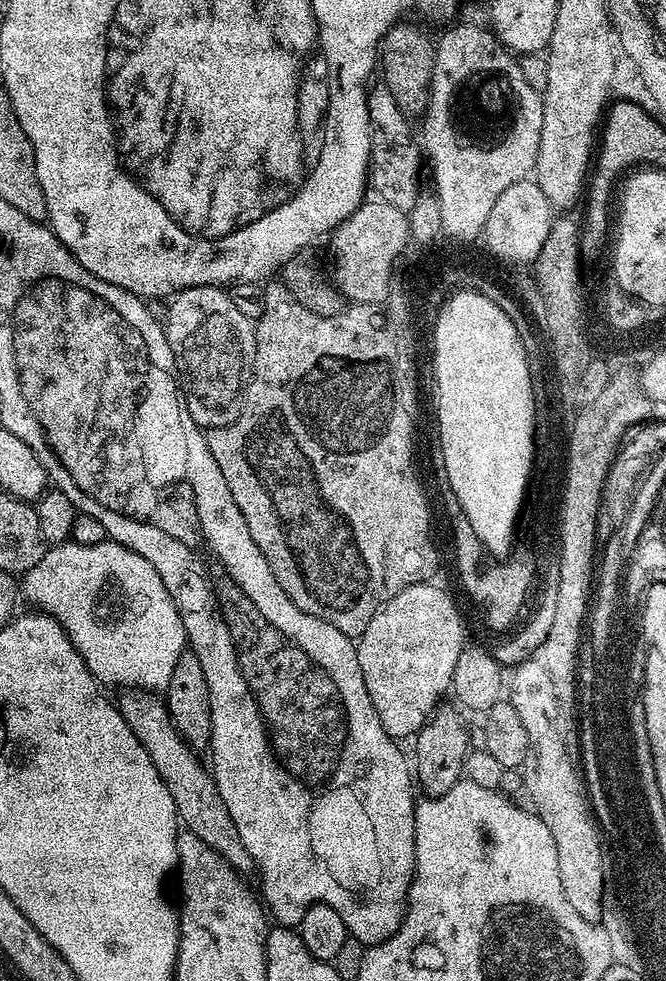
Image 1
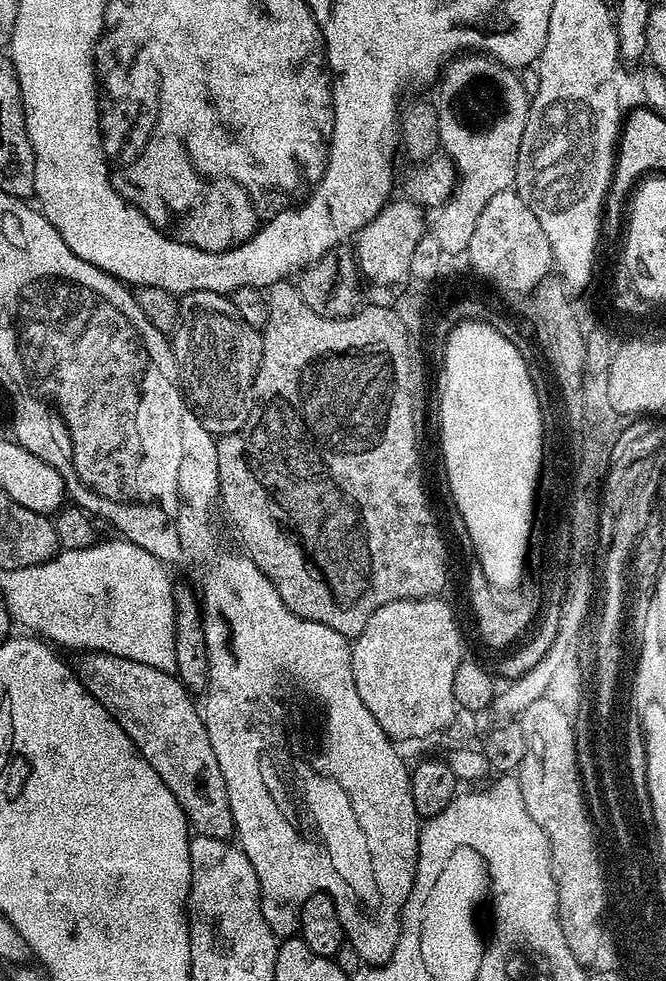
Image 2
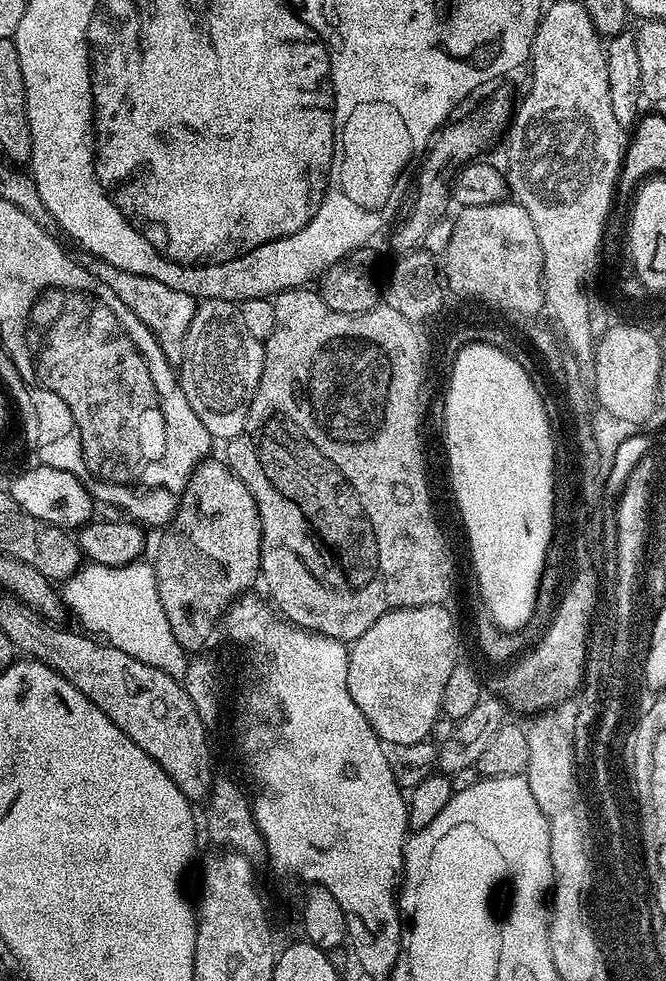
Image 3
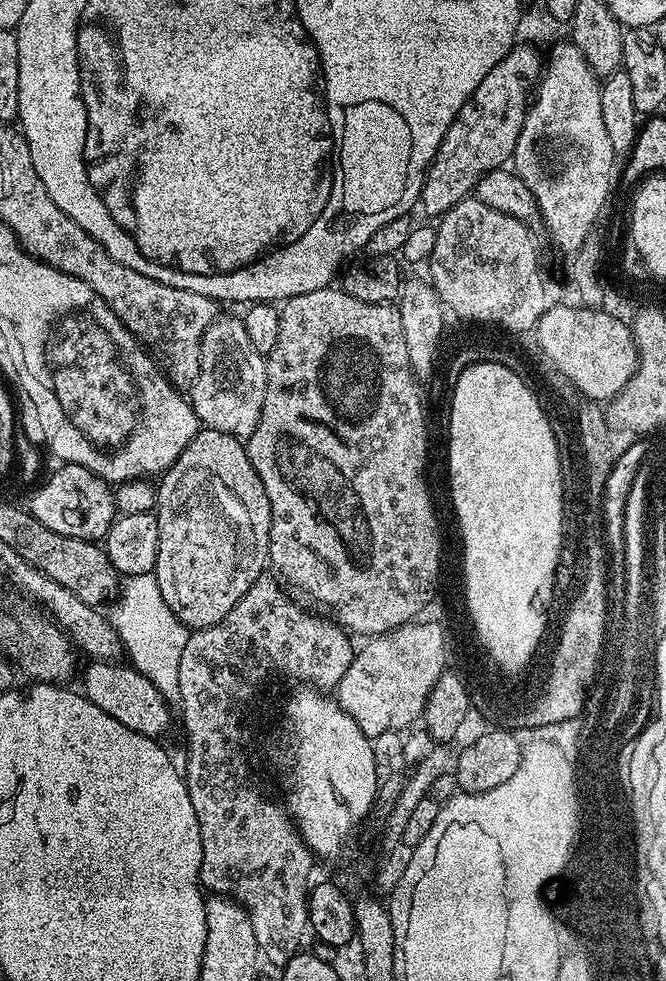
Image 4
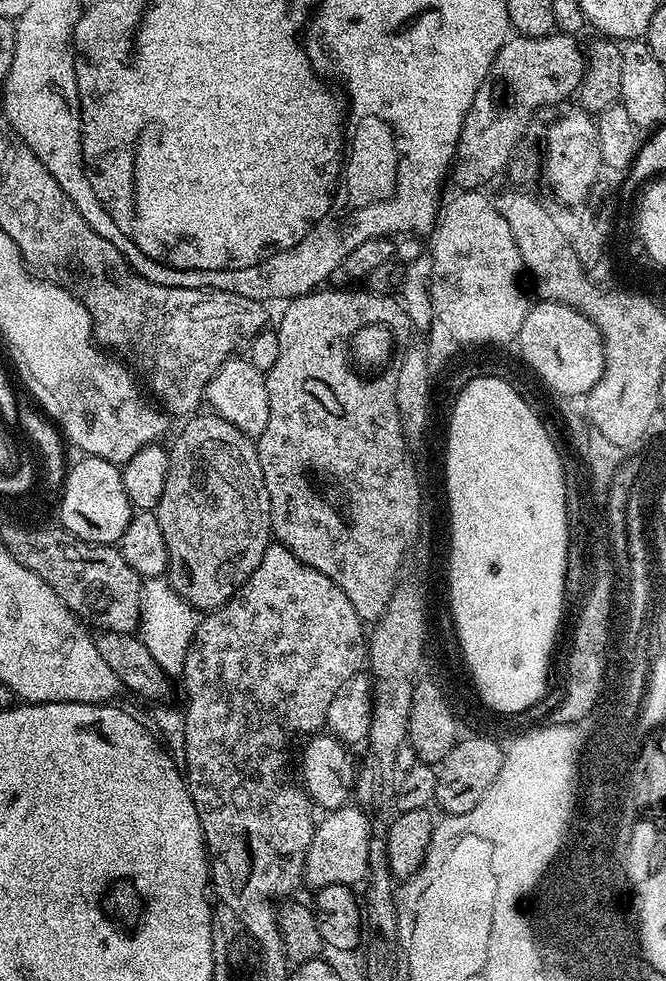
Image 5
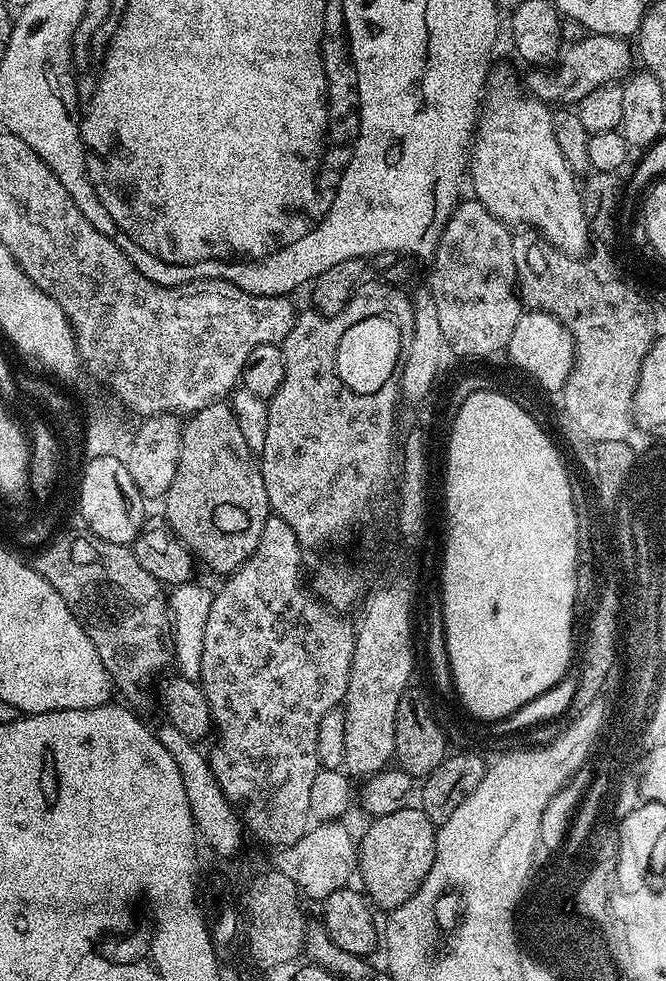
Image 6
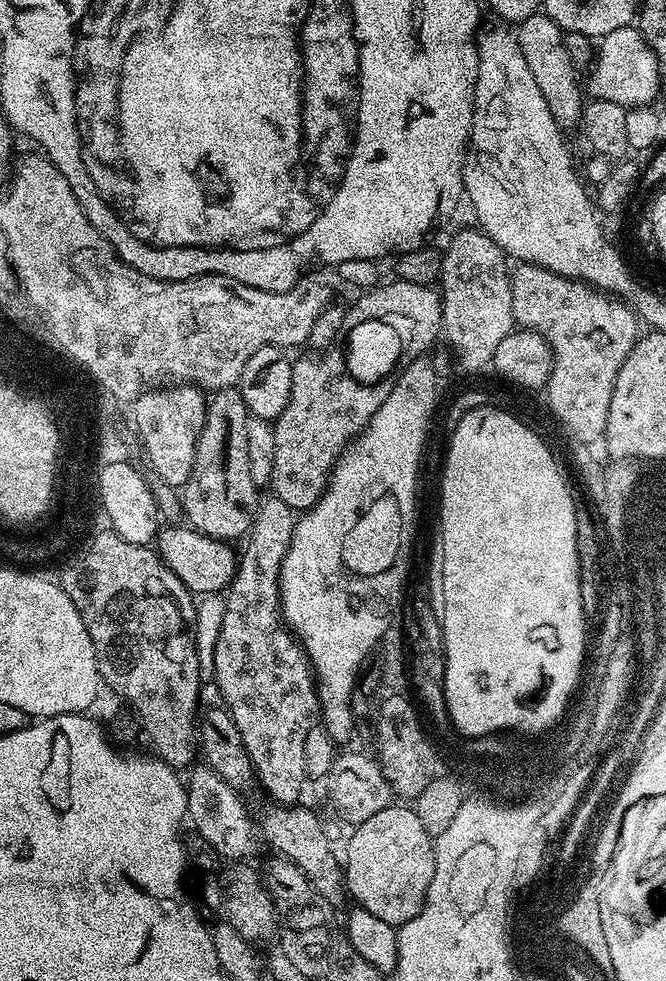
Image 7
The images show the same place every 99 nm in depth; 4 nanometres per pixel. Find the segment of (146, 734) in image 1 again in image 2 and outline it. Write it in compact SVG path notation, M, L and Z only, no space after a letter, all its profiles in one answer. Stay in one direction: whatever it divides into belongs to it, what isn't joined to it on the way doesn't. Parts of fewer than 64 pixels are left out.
M90 652L81 657L80 661L75 661L74 671L84 683L84 689L116 719L118 726L122 726L142 758L146 758L146 762L154 766L154 774L158 774L158 778L166 782L170 794L174 794L178 806L182 806L191 831L201 836L228 840L233 835L234 825L230 798L226 794L226 782L222 778L218 758L214 758L214 746L210 746L210 734L204 725L201 709L197 701L196 704L192 701L195 699L188 689L173 673L146 666L142 662L134 662L130 658L122 658L109 652Z

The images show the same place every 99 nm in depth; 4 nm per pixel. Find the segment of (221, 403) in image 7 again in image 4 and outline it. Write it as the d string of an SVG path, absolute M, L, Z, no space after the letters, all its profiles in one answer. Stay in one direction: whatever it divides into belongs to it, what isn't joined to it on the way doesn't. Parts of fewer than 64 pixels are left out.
M202 428L158 480L155 578L166 606L190 630L222 622L269 567L270 500L239 437Z

